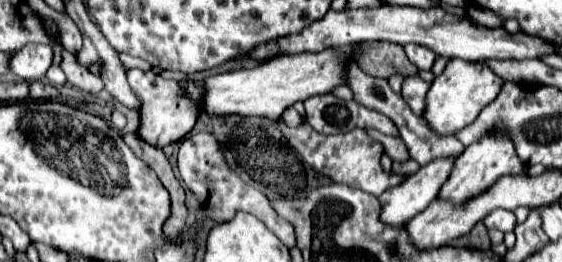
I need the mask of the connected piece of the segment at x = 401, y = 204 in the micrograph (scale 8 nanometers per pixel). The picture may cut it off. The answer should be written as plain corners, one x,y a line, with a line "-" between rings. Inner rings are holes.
458,156
436,158
424,166
416,174
412,174
398,188
386,190
380,196
382,204
382,222
388,224
406,224
412,216
426,210
428,204
438,196
442,184
450,176
454,162

